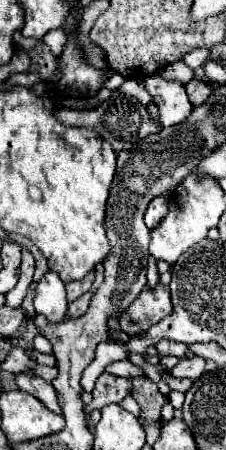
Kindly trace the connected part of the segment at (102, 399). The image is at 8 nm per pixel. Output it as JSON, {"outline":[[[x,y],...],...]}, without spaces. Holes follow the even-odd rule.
{"outline":[[[108,372],[100,374],[98,380],[96,380],[95,388],[92,391],[93,400],[84,408],[86,420],[90,420],[90,412],[92,410],[101,409],[108,404],[112,404],[114,400],[126,398],[130,394],[130,388],[132,388],[132,384],[130,384],[128,378],[116,378],[112,374],[108,374]],[[120,386],[122,386],[122,392],[124,394],[120,394]]]}

